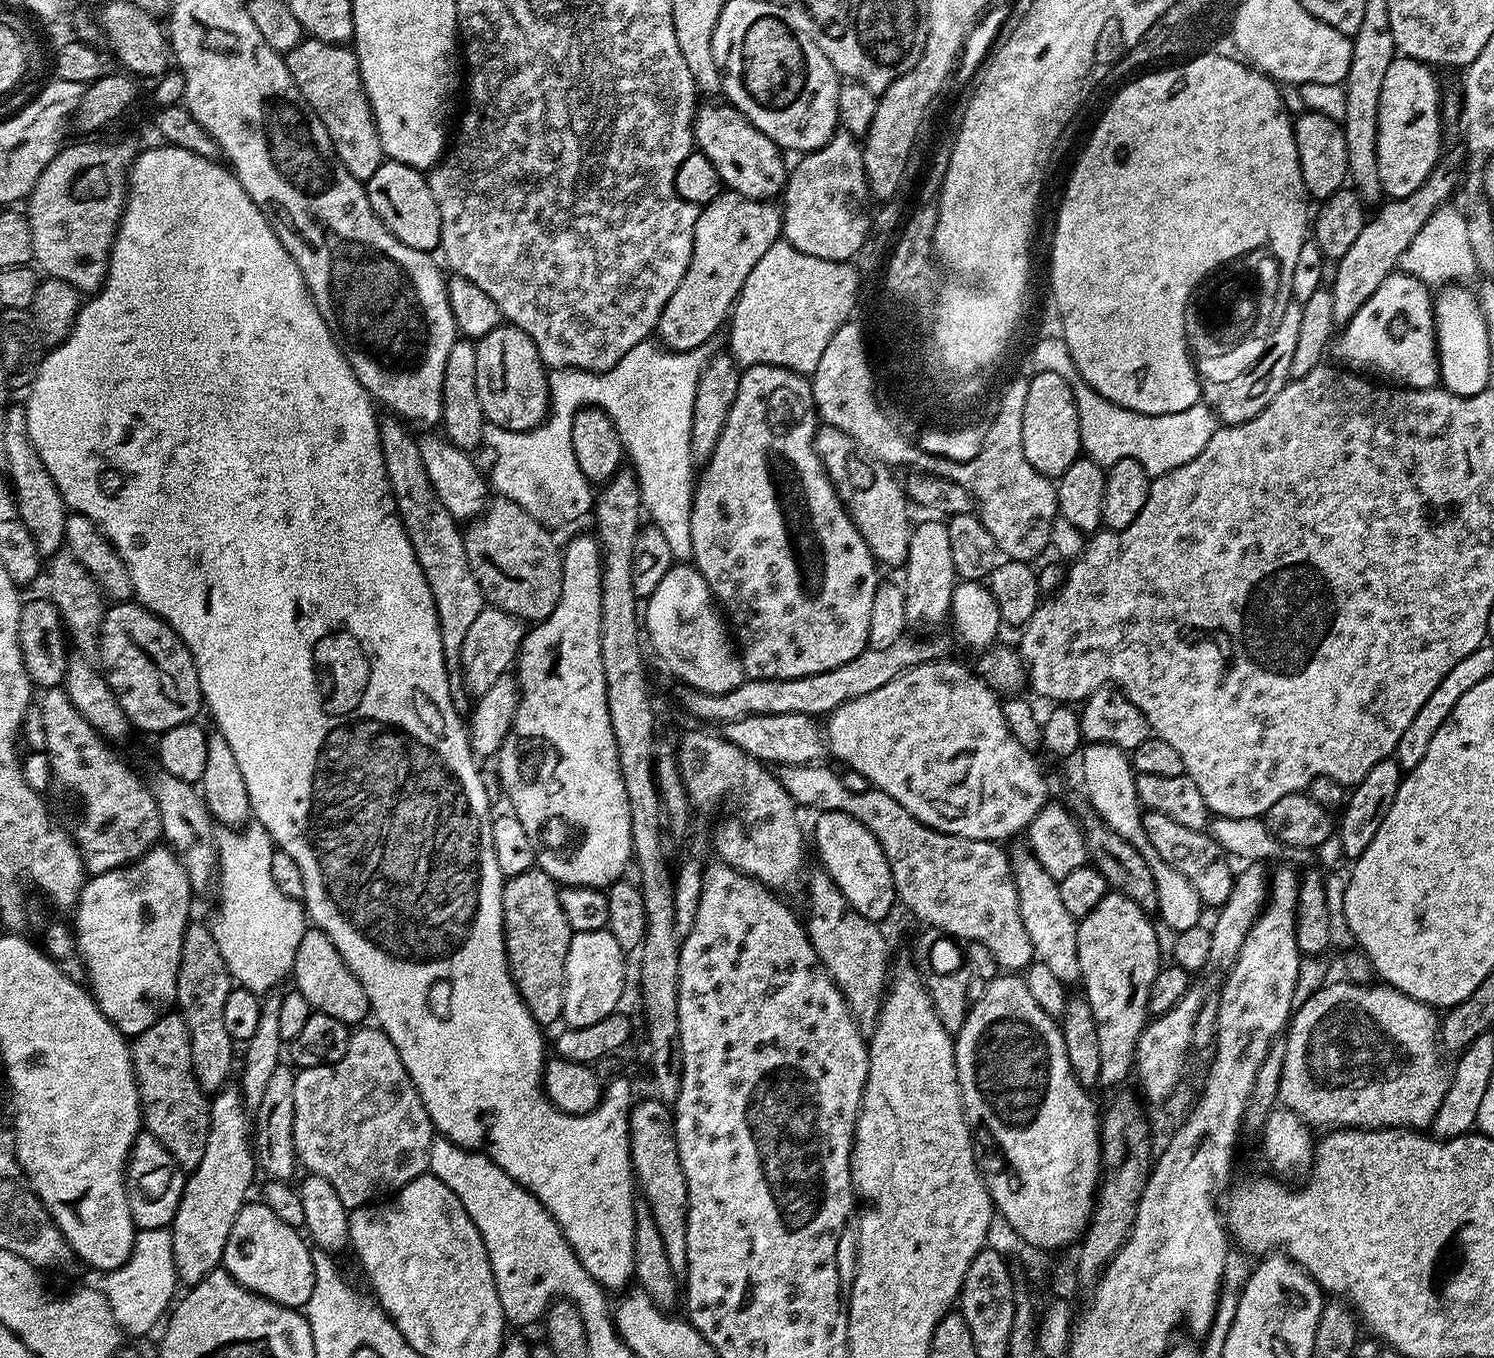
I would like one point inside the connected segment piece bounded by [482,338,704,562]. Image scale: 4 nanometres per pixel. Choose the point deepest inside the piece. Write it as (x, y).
(649, 394)

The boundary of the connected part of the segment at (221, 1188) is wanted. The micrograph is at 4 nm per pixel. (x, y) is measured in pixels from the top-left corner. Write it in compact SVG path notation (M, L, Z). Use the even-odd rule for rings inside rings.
M225 1086L211 1097L208 1106L208 1137L206 1138L206 1154L202 1154L202 1162L191 1169L184 1182L184 1193L172 1216L170 1231L172 1234L172 1253L177 1281L181 1285L194 1288L202 1284L218 1267L224 1258L226 1242L230 1238L230 1230L234 1226L234 1218L242 1210L246 1202L244 1196L252 1179L258 1176L258 1165L254 1151L254 1124L250 1112L244 1109L246 1099L241 1089L236 1086Z

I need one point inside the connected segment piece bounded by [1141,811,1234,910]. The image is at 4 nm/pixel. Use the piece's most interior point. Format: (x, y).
(1200, 859)

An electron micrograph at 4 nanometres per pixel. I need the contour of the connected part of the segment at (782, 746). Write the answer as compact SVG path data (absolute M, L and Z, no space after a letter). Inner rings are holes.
M802 714L751 716L739 724L727 725L726 739L741 748L747 756L775 766L818 764L829 755L826 732L821 721L817 717Z

